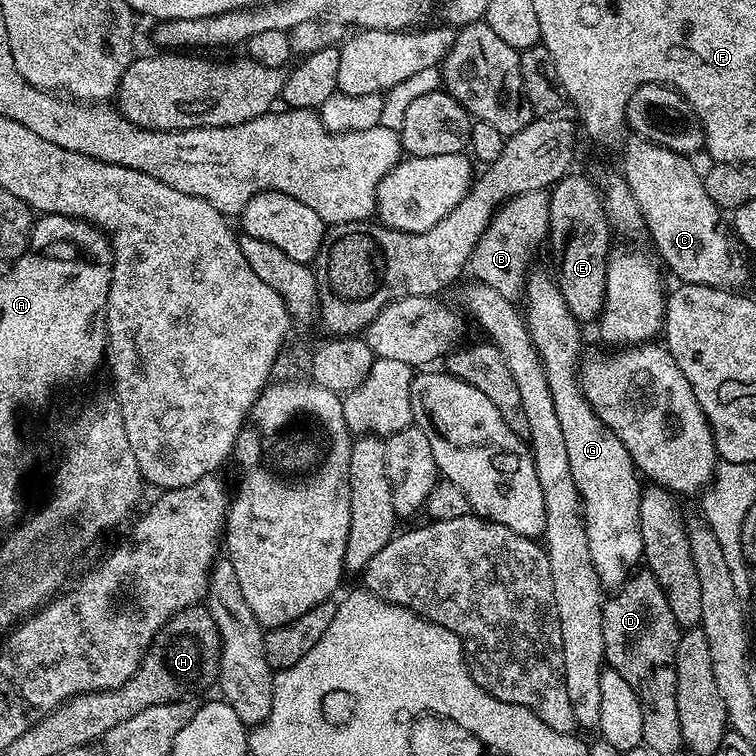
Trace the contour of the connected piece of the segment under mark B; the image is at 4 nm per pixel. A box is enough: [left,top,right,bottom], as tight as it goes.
[468,192,550,302]

